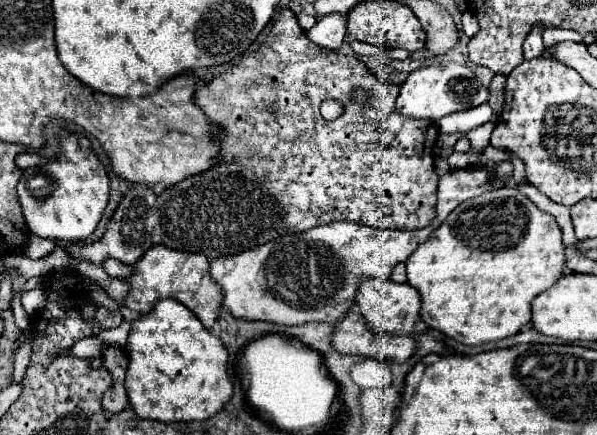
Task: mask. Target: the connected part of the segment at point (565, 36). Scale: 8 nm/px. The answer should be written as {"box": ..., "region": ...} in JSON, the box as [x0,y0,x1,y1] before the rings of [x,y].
{"box":[543,28,581,44],"region":[[[545,28],[543,30],[543,42],[545,44],[555,44],[555,42],[565,42],[565,40],[573,40],[573,42],[581,42],[581,34],[573,32],[573,30],[561,30],[561,28]]]}

